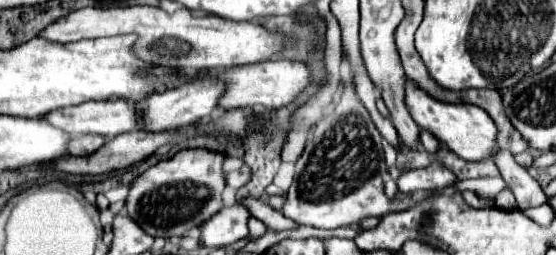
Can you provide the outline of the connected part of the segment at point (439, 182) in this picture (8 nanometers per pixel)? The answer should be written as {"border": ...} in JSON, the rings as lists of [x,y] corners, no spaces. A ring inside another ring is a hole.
{"border":[[[433,164],[423,170],[409,170],[403,172],[397,180],[397,188],[401,194],[409,194],[415,190],[443,190],[451,186],[457,178],[447,168]],[[447,182],[447,184],[445,184]]]}

